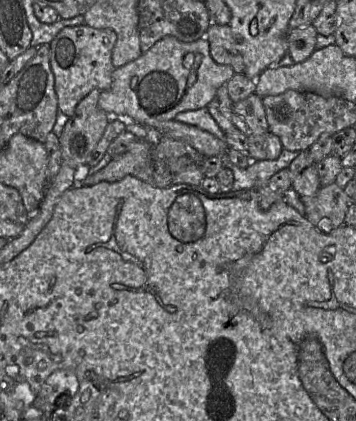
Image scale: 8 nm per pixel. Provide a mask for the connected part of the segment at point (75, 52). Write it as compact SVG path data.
M86 24L62 29L50 43L50 65L54 74L58 110L73 116L77 105L92 90L110 88L115 67L112 63L113 49L117 41L112 29L96 29Z

